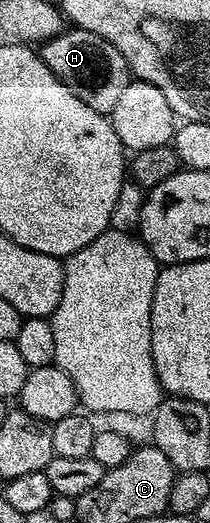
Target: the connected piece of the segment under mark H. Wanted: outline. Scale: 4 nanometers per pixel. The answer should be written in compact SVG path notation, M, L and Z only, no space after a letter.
M77 27L67 28L60 35L41 42L40 56L52 75L56 75L56 79L60 79L60 83L64 83L64 87L68 87L72 95L76 95L76 99L88 103L92 111L107 115L112 107L116 107L120 94L128 88L132 80L124 55L120 55L120 51L116 51L116 47L108 43L108 39Z

